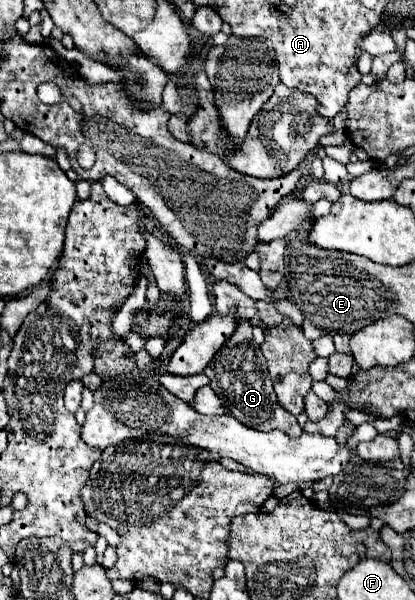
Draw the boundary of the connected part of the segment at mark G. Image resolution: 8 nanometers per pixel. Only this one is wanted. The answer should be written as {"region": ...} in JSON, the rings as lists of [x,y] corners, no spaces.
{"region":[[[239,320],[239,326],[235,330],[235,334],[225,342],[225,346],[217,352],[213,362],[227,362],[229,358],[235,356],[239,358],[237,362],[243,364],[243,374],[241,380],[211,380],[209,386],[213,388],[213,392],[217,392],[217,396],[221,396],[221,400],[225,400],[225,406],[229,408],[229,414],[237,420],[241,420],[241,424],[249,426],[249,428],[257,428],[257,430],[273,430],[279,428],[289,436],[301,436],[303,430],[299,426],[299,422],[295,420],[293,414],[285,412],[281,408],[281,404],[277,404],[277,394],[273,392],[273,384],[269,380],[267,374],[267,364],[265,364],[265,356],[259,348],[259,344],[255,344],[253,334],[251,334],[251,324],[247,320]]]}

